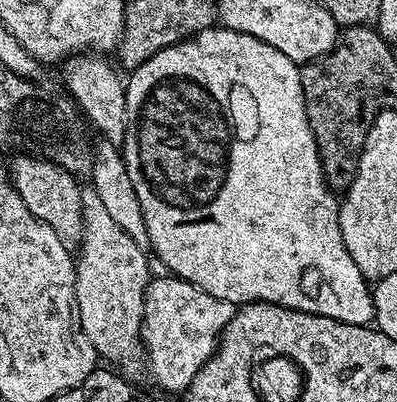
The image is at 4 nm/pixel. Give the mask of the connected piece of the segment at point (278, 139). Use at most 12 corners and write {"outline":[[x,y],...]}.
{"outline":[[213,27],[124,87],[151,252],[376,315],[300,66]]}

